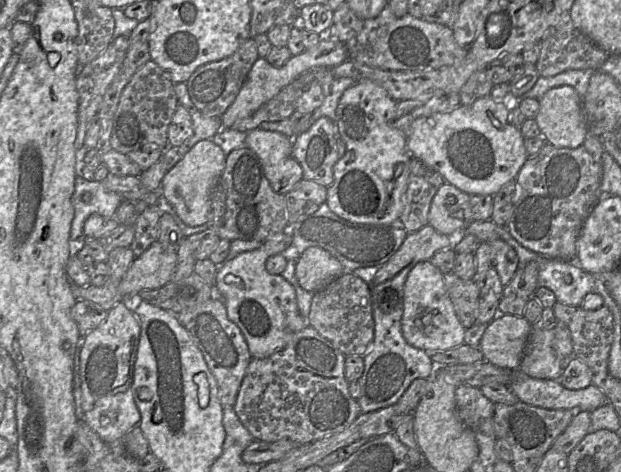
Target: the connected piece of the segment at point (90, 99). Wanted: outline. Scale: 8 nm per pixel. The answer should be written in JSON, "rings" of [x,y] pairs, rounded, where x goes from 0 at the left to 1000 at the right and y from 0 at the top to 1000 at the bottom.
{"rings":[[[195,74],[182,81],[176,97],[151,127],[138,136],[127,161],[122,161],[122,186],[127,197],[126,273],[119,301],[122,322],[135,309],[135,297],[145,258],[158,244],[166,203],[190,157],[208,97],[208,78]]]}

